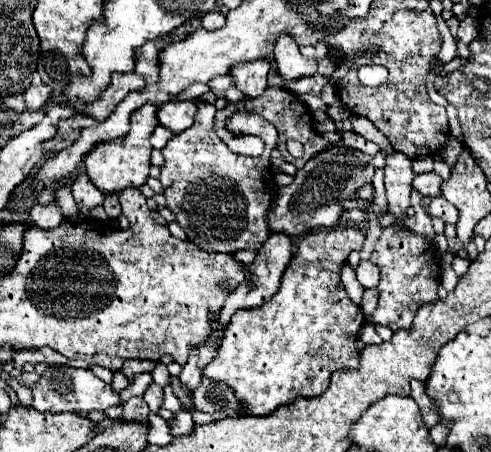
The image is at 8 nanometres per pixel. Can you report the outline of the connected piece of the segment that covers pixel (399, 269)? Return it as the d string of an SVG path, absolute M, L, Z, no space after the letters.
M395 226L383 228L383 234L377 240L377 246L371 254L371 262L379 266L381 280L379 280L379 304L377 310L371 314L371 320L391 328L393 332L409 328L415 314L419 312L421 304L437 300L437 286L441 280L439 262L431 244L415 232L399 232Z

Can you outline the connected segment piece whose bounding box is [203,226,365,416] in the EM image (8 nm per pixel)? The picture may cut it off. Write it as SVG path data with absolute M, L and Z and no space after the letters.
M351 226L311 232L299 242L289 266L283 272L277 294L257 308L237 310L231 316L219 352L207 364L207 368L203 368L203 376L229 386L239 400L239 416L269 416L279 406L291 404L297 396L315 398L327 390L329 378L335 370L359 368L359 350L353 346L353 342L359 336L365 316L361 308L349 300L345 288L341 286L339 270L351 250L361 250L363 240L365 234Z

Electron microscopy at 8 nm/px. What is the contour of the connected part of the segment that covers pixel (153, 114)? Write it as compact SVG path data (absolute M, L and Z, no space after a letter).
M145 104L143 108L135 110L131 114L131 130L121 140L111 140L107 144L99 144L93 152L85 156L85 172L89 174L91 182L103 192L103 194L117 194L123 192L123 188L139 188L149 178L149 156L151 156L151 144L149 136L153 128L157 126L157 108L151 104Z

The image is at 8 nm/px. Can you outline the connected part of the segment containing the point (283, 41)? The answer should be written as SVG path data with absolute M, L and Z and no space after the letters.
M287 34L275 42L275 62L279 66L279 74L287 82L313 76L317 72L317 62L303 58L299 52L299 46Z

